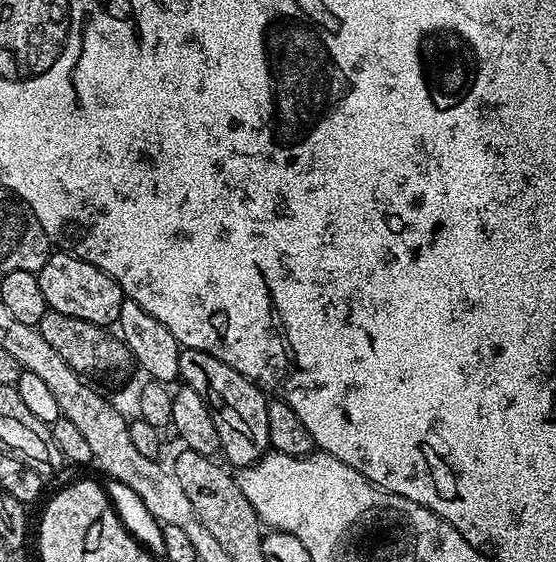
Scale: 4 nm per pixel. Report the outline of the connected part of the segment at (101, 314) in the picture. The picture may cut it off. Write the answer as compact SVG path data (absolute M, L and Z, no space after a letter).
M50 253L47 264L43 264L36 275L48 309L87 320L96 326L112 327L119 316L119 308L125 303L126 296L114 278L95 268L95 264L76 258L74 254Z

